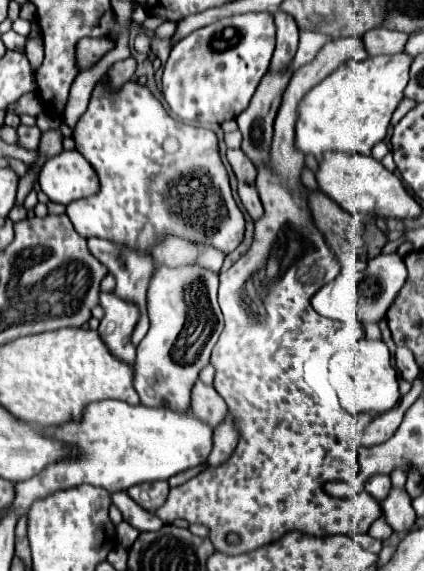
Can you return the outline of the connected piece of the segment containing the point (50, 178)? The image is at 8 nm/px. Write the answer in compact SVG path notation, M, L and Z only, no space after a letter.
M63 150L49 158L41 168L39 184L51 202L65 206L99 190L95 170L77 150Z

